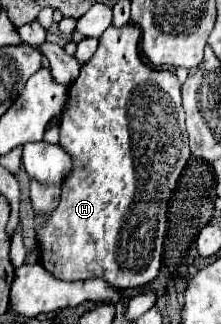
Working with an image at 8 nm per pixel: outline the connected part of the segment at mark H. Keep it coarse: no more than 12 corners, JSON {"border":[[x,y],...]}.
{"border":[[110,26],[68,90],[40,262],[152,282],[190,158],[180,82]]}

